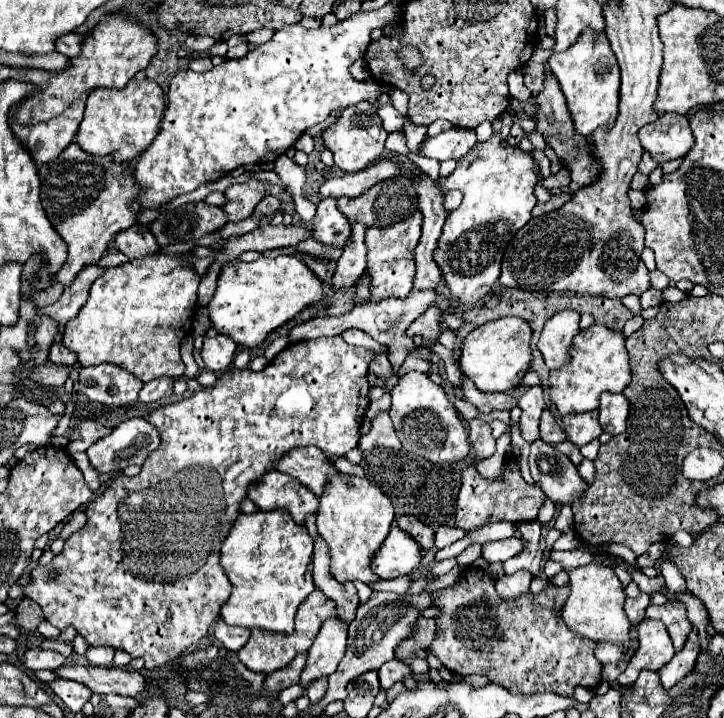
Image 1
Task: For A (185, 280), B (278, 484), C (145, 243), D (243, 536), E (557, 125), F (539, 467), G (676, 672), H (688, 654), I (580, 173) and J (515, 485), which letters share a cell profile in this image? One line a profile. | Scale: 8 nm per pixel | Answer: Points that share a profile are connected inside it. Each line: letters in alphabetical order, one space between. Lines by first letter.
A
B
C
D
E I
F
G H
J

